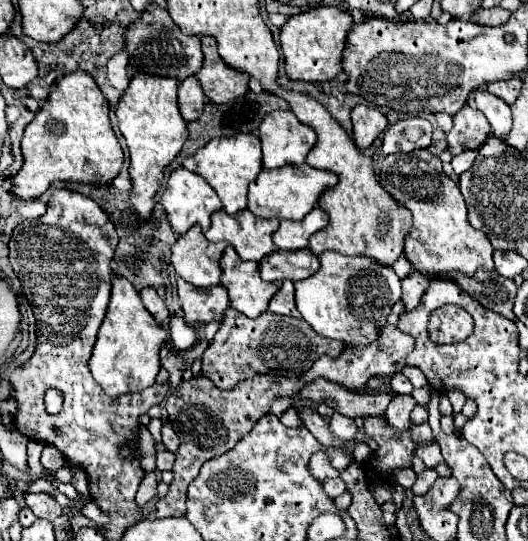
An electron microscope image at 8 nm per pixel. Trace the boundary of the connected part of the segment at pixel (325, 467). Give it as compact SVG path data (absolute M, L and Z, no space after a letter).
M318 451L312 459L310 459L310 465L308 465L310 473L316 477L316 479L326 479L326 477L338 477L340 471L332 467L330 459L326 457L326 453Z

